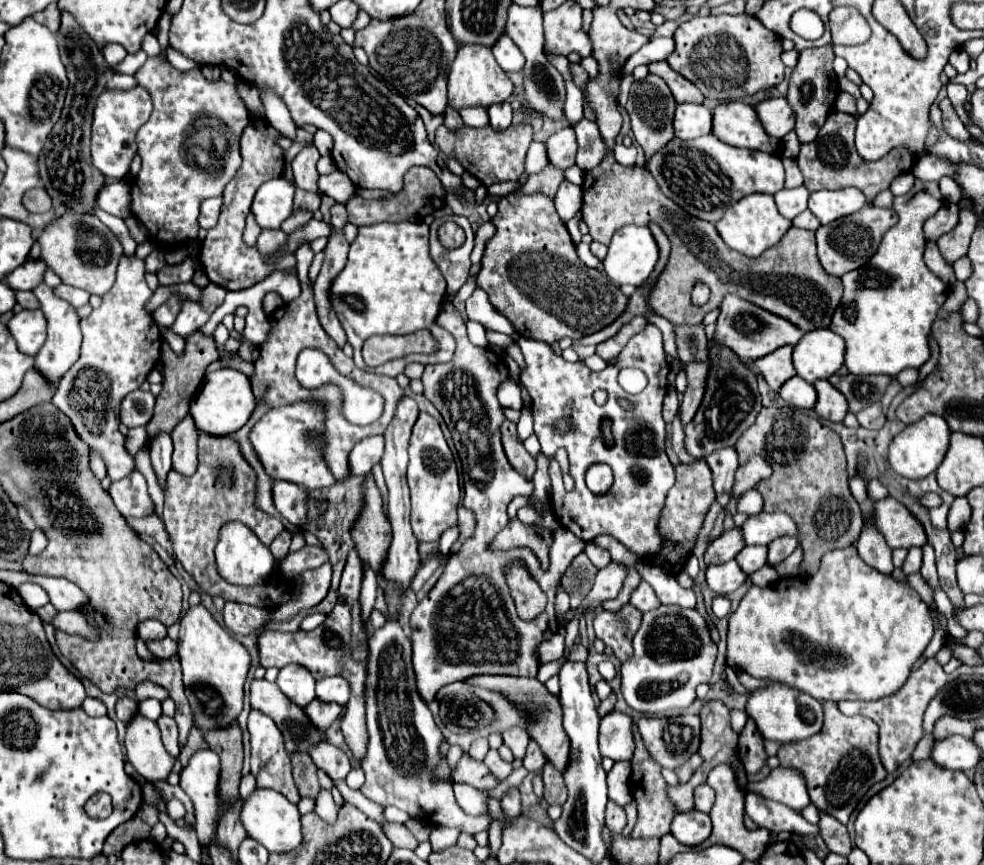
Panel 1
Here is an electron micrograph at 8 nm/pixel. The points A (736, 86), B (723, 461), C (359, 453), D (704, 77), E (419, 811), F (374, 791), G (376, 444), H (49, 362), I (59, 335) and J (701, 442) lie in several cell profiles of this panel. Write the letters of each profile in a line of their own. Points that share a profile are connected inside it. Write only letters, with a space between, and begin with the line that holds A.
A D
B
C G
E F
H I
J

